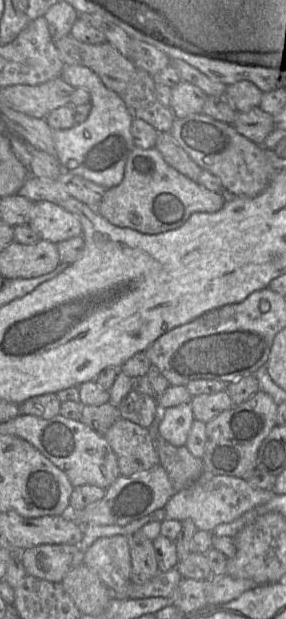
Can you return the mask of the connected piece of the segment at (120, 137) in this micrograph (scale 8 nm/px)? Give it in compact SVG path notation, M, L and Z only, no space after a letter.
M64 65L61 77L74 88L86 89L91 104L91 111L84 122L68 129L53 131L61 173L80 176L106 189L119 185L123 180L127 158L135 147L131 135L133 117L122 96L109 90L98 75L85 66Z

